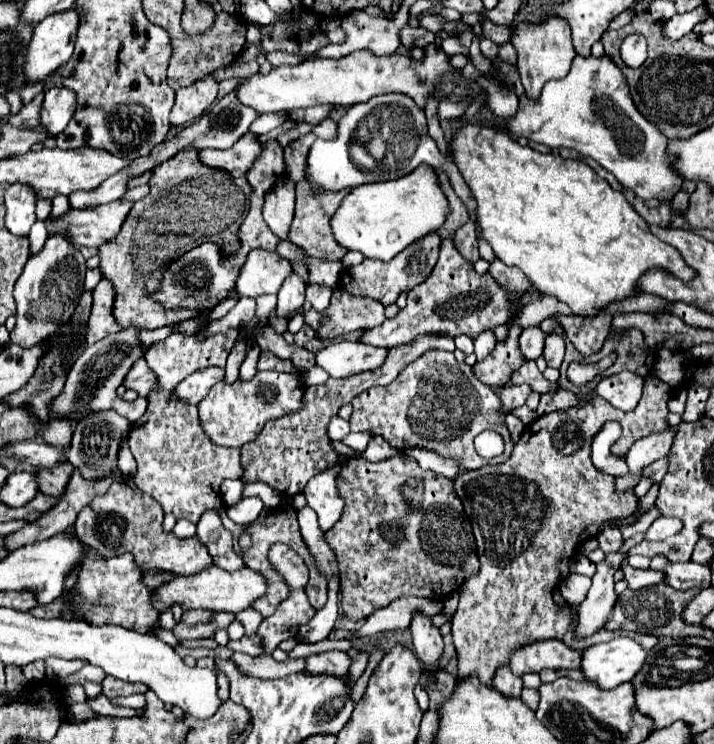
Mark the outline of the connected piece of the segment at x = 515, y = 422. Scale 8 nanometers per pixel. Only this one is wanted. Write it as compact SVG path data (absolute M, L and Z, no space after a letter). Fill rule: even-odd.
M508 415L508 417L506 417L506 425L508 425L508 431L510 431L512 441L518 443L518 439L520 439L520 435L522 435L522 429L524 429L522 421L520 421L518 417L514 417L514 415Z

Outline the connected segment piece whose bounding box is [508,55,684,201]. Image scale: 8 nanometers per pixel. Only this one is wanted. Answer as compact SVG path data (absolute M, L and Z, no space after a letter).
M574 57L574 61L572 61L572 69L570 69L570 73L564 77L564 79L552 79L552 81L548 81L546 85L544 85L544 89L542 89L542 97L540 97L540 101L530 101L530 99L526 99L524 95L520 97L520 103L518 103L518 113L516 113L516 117L514 119L508 119L508 133L510 135L514 135L514 137L526 137L528 141L536 141L536 143L544 143L544 145L548 145L548 147L552 147L552 149L558 149L558 147L568 147L568 149L574 149L574 151L578 151L582 157L592 157L594 161L598 161L606 171L610 171L620 183L622 183L622 187L624 189L632 189L640 199L644 199L644 201L648 201L648 199L658 199L658 201L670 201L678 191L680 191L680 187L682 187L682 177L676 173L676 169L674 169L674 155L672 153L668 153L668 137L664 135L664 133L660 133L650 121L646 121L640 113L638 113L638 109L634 107L634 103L632 103L632 97L630 97L630 91L628 91L628 85L626 85L626 79L622 77L622 71L610 61L610 57L600 57L600 59L596 59L596 57Z

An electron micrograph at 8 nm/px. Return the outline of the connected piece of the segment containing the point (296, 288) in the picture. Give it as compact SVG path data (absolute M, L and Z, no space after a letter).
M290 273L286 277L286 281L282 283L280 291L278 291L278 315L280 317L290 317L298 307L302 307L304 303L304 289L306 289L306 283L300 275L296 273Z

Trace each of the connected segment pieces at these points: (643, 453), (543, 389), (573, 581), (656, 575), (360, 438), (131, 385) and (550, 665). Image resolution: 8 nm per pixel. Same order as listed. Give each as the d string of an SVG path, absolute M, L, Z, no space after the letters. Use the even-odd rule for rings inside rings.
M666 427L660 433L652 433L648 437L642 437L636 441L630 451L626 453L626 463L628 463L628 473L616 477L616 492L623 493L628 489L634 489L642 477L642 469L648 467L652 461L662 459L670 453L670 447L674 443L676 427Z
M526 361L518 371L514 371L512 383L514 385L528 383L538 393L550 393L550 391L556 391L560 387L558 383L550 383L548 379L544 379L544 375L536 367L536 361Z
M568 575L560 583L560 595L566 599L568 605L576 607L586 599L586 593L590 589L590 577L584 575Z
M622 563L622 573L624 573L624 579L628 581L628 587L630 589L642 589L642 587L648 587L648 585L656 585L656 583L662 583L662 573L660 571L642 571L642 569L634 569L630 567L628 563Z
M348 433L348 435L342 439L342 443L348 445L350 449L354 449L354 451L364 451L370 439L372 439L372 437L370 437L368 433Z
M140 357L140 359L136 359L136 363L128 371L128 375L124 377L122 385L126 389L134 389L140 397L146 397L150 393L150 389L154 387L154 377L156 375L150 371L150 367L146 365L146 361Z
M558 639L534 641L528 645L522 645L518 651L510 655L510 669L518 677L522 677L524 673L540 673L542 669L578 669L578 651L570 649Z

